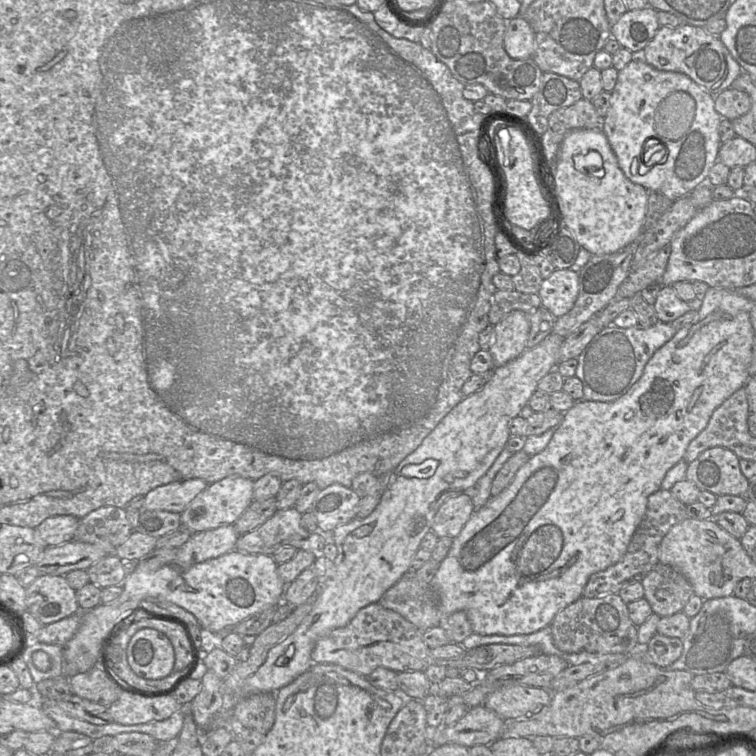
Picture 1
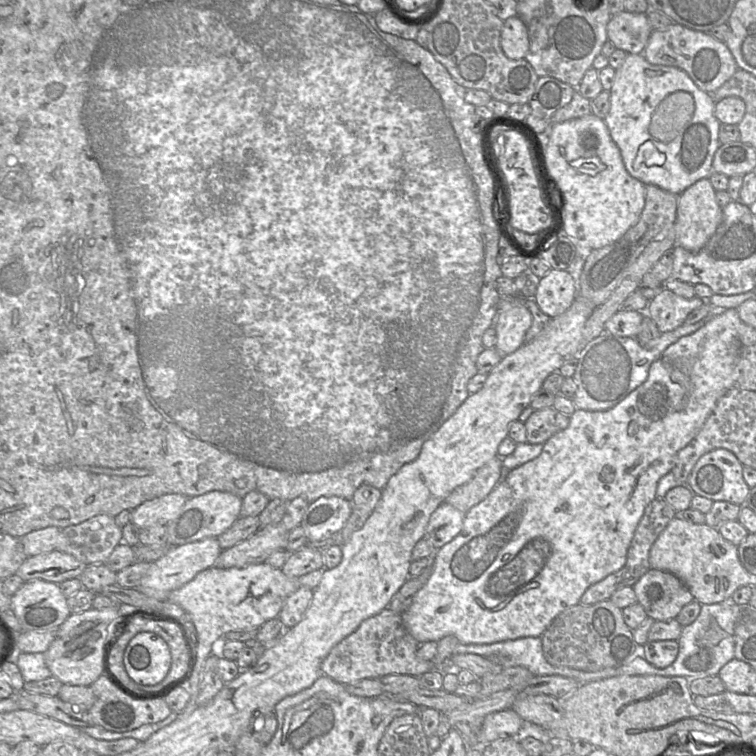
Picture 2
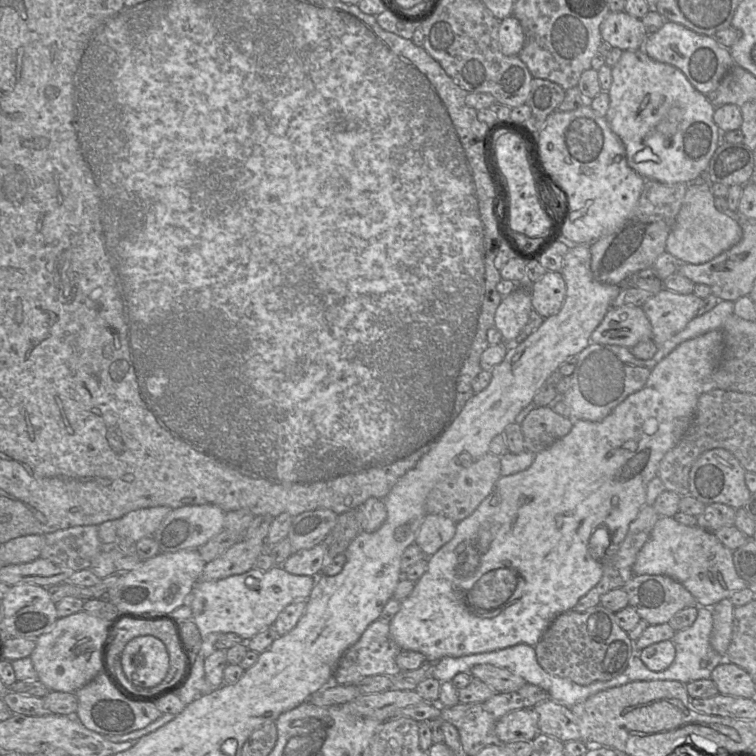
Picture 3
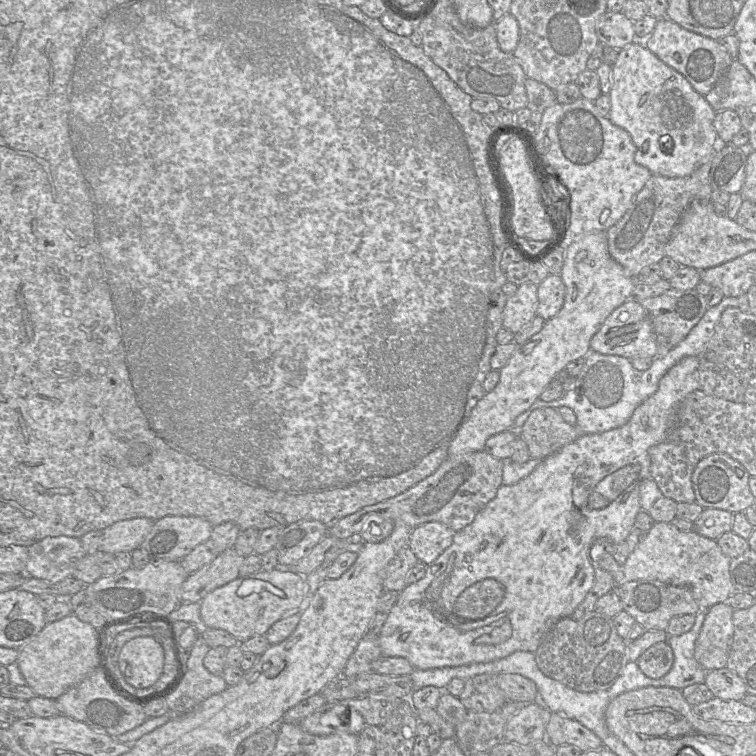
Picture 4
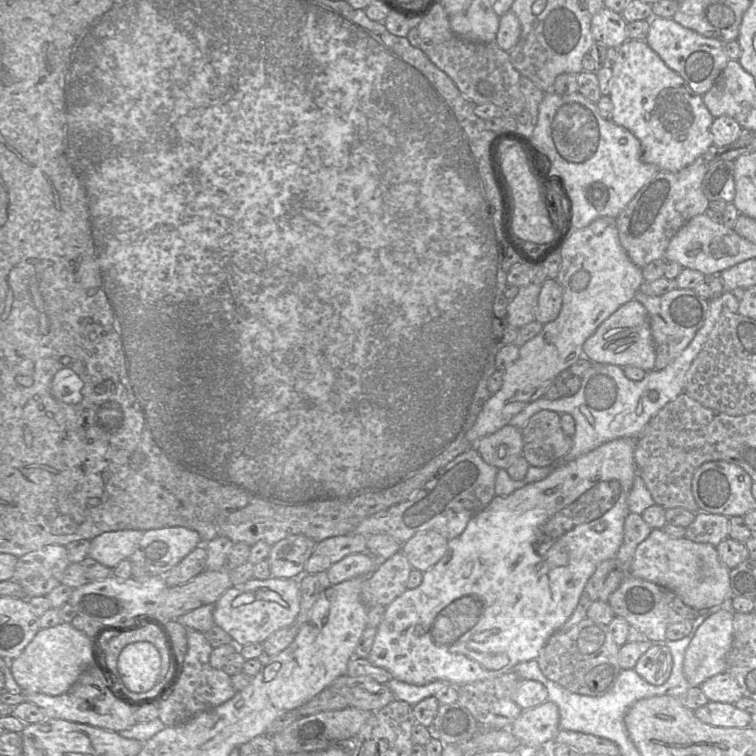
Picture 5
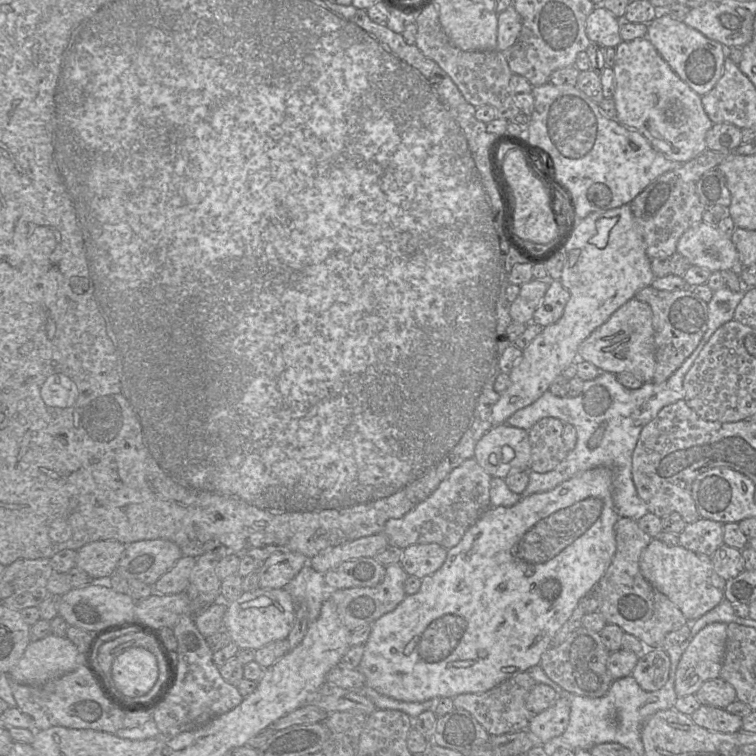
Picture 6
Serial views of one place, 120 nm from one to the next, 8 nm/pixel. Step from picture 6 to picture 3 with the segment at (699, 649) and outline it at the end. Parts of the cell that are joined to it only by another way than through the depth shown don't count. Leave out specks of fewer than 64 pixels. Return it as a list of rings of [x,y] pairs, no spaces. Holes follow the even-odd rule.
[[[729,598],[722,599],[712,608],[713,627],[710,644],[724,658],[731,642],[734,608]]]

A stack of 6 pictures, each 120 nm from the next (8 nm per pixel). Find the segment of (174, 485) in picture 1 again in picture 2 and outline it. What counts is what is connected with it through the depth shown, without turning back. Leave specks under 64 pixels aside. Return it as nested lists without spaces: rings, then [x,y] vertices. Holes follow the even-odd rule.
[[[165,494],[141,503],[131,510],[130,522],[139,529],[152,525],[167,525],[185,505],[188,497],[182,494]]]

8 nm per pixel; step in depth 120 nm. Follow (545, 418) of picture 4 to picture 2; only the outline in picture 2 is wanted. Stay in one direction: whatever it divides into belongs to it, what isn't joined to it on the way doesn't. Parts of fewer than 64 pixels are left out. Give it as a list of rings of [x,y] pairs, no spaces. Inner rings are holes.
[[[552,406],[535,410],[524,422],[527,432],[527,442],[531,444],[544,444],[553,435],[566,429],[570,416],[565,415]]]

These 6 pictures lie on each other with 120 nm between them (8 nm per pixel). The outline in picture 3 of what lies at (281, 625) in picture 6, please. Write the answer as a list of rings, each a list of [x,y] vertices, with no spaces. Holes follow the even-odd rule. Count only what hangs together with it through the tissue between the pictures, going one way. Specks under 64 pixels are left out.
[[[274,566],[269,570],[252,568],[243,574],[232,575],[217,581],[199,580],[184,604],[191,607],[193,622],[198,628],[203,642],[209,634],[221,633],[235,633],[244,641],[248,641],[263,629],[272,626],[286,606],[295,601],[307,601],[315,582],[315,576],[293,575],[285,571],[282,566]]]

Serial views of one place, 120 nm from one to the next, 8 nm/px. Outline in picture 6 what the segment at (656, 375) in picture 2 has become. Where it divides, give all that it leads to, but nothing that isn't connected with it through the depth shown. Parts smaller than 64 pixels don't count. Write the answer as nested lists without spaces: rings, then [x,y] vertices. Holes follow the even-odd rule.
[[[596,467],[582,472],[547,492],[527,496],[510,507],[490,507],[464,533],[460,542],[447,550],[443,565],[433,574],[421,579],[419,590],[407,595],[392,611],[372,623],[370,635],[364,644],[364,653],[358,669],[366,678],[366,686],[380,694],[404,702],[424,702],[430,699],[459,694],[486,692],[514,675],[538,665],[542,654],[563,624],[570,618],[578,602],[586,597],[600,581],[616,552],[615,524],[619,519],[612,498],[613,472],[607,467]]]

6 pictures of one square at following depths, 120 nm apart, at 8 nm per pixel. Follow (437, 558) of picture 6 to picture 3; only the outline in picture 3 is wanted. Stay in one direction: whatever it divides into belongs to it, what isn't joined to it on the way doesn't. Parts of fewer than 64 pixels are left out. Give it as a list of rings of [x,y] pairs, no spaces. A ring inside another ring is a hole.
[[[427,514],[420,526],[415,543],[426,557],[435,554],[456,533],[456,523],[440,514]]]

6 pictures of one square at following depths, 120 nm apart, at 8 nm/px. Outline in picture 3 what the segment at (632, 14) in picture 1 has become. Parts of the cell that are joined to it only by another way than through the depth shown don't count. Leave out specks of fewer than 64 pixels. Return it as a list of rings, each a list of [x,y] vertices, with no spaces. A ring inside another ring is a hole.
[[[611,12],[600,25],[602,40],[614,48],[625,50],[643,50],[647,36],[641,19],[622,12]]]

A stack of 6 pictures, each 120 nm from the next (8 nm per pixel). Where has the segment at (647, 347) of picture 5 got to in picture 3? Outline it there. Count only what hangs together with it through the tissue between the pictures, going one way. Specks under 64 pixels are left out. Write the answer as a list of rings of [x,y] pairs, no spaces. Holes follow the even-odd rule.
[[[618,302],[612,306],[590,336],[590,342],[632,348],[641,341],[652,339],[650,321],[641,307]]]

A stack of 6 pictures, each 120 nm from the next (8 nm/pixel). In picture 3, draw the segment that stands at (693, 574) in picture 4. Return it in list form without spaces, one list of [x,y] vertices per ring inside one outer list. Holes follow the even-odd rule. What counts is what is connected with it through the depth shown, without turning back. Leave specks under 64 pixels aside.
[[[660,517],[649,538],[637,554],[633,576],[665,575],[681,583],[696,599],[698,606],[716,605],[734,592],[749,587],[739,577],[733,562],[733,551],[724,546],[714,532],[686,526],[673,517]]]

